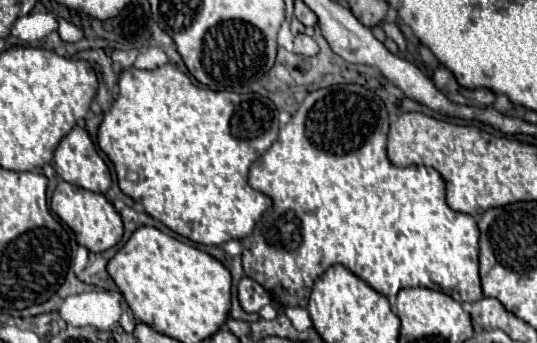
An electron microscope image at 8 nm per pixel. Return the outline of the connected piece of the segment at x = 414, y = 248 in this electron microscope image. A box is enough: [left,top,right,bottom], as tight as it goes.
[241,84,483,310]

